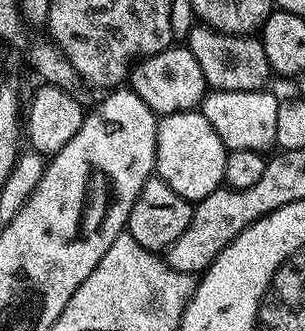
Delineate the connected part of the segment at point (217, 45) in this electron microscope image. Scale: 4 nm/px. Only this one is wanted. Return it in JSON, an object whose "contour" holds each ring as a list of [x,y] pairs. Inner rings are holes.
{"contour":[[[195,24],[190,30],[188,45],[192,56],[196,56],[196,64],[200,64],[200,72],[204,72],[204,80],[210,90],[252,92],[263,89],[266,81],[272,78],[268,56],[264,56],[264,44],[261,37],[253,33],[226,34],[205,24]]]}

